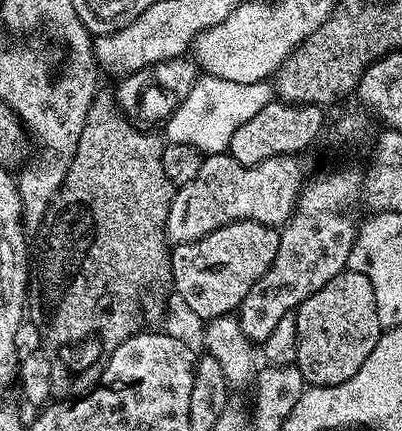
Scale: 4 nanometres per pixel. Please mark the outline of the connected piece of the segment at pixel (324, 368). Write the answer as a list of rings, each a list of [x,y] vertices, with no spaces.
[[[340,271],[323,289],[311,293],[295,312],[297,320],[297,361],[306,384],[334,387],[359,373],[363,361],[371,357],[371,349],[382,333],[382,312],[375,301],[371,281],[363,273]]]

